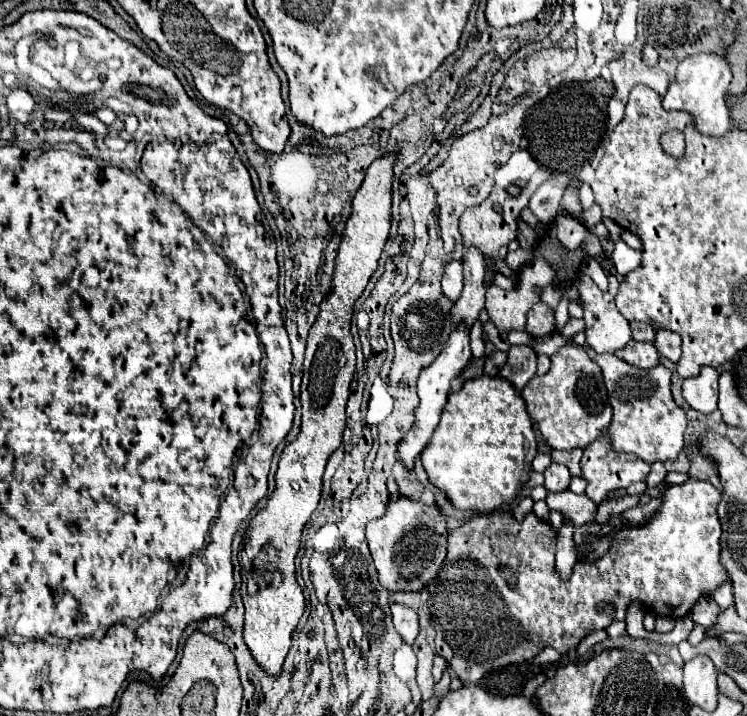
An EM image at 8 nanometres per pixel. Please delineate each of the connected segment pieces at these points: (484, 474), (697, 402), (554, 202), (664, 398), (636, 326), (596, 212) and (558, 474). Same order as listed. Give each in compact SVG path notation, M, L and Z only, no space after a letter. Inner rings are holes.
M483 374L479 378L467 380L459 392L449 394L441 414L441 422L435 428L431 442L423 450L421 460L431 484L443 490L455 508L493 512L505 504L515 502L521 488L529 480L531 462L535 454L537 454L537 442L525 400L513 388L513 384L509 384L509 380L501 376L491 378Z
M703 366L693 378L683 380L683 398L697 412L711 414L717 410L717 378L719 372L711 366Z
M549 180L533 194L529 208L543 224L551 224L559 214L561 198L563 198L563 188L557 184L557 180Z
M589 348L589 358L601 368L605 386L609 390L609 402L613 406L613 422L605 430L613 438L613 450L633 452L647 464L677 460L685 446L685 412L673 402L671 396L671 370L655 366L651 370L629 368L613 354L597 354Z
M631 322L631 332L633 332L633 338L639 342L653 342L655 338L655 330L651 328L651 324L645 324L645 322Z
M594 204L588 210L584 210L582 215L587 228L593 227L603 219L602 210L598 204Z
M551 464L545 470L545 488L551 492L567 490L569 480L571 480L571 474L569 474L567 466L563 466L563 464Z

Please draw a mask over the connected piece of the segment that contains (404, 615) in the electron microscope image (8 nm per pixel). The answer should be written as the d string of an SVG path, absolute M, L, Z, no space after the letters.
M391 604L391 614L393 614L393 624L397 632L403 636L407 644L413 644L413 640L419 634L419 616L413 608L403 606L403 604Z

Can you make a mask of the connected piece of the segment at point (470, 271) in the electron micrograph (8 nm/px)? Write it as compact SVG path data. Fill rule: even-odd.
M467 248L465 256L463 256L465 288L463 288L461 298L451 308L453 326L457 326L459 322L465 322L471 328L471 324L479 318L479 312L485 304L485 290L487 290L485 276L487 276L489 268L507 278L515 278L515 272L501 258L485 256L477 248Z

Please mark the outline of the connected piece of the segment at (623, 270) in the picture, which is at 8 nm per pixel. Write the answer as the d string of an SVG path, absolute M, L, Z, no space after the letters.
M623 240L615 242L615 250L613 250L611 258L613 258L613 264L621 276L629 274L631 270L635 270L641 264L641 252L629 248Z

